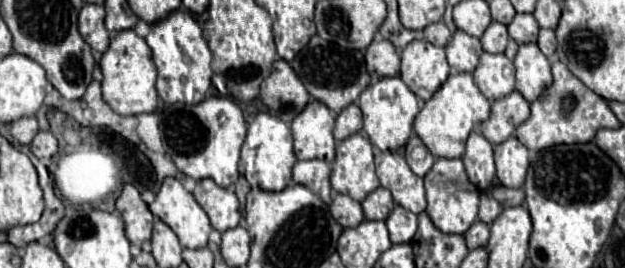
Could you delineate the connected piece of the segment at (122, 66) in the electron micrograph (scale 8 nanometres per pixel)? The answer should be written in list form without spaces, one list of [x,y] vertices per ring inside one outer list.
[[[120,30],[112,36],[108,50],[100,58],[100,70],[104,74],[102,80],[102,98],[110,104],[110,108],[118,114],[144,114],[154,112],[156,108],[156,66],[152,60],[152,52],[144,38],[140,38],[134,30]]]

